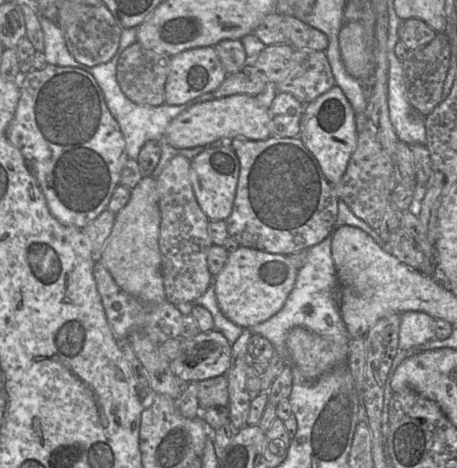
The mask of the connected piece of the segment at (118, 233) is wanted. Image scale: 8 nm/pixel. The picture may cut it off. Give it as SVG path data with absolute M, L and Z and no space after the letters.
M142 177L131 189L127 204L116 214L108 240L97 258L110 272L116 284L125 292L147 304L158 304L166 300L161 271L161 253L159 250L160 210L156 179Z

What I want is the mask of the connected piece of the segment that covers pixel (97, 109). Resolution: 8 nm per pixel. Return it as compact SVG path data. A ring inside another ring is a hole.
M46 64L41 70L23 74L18 87L19 101L6 130L6 137L26 160L48 211L58 221L84 229L107 208L114 190L120 184L121 171L129 159L120 126L108 110L95 78L82 69Z

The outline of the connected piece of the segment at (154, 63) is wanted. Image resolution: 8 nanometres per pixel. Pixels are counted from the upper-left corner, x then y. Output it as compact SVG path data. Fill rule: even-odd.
M138 41L124 49L116 67L117 82L123 94L140 105L159 106L164 104L165 84L170 70L171 57L166 53L147 49Z

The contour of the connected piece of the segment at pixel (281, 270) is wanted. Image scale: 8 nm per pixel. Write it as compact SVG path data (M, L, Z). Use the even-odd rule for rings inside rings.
M239 246L229 253L222 270L213 276L218 306L230 321L244 329L250 329L281 310L294 287L297 273L298 269L288 255Z

